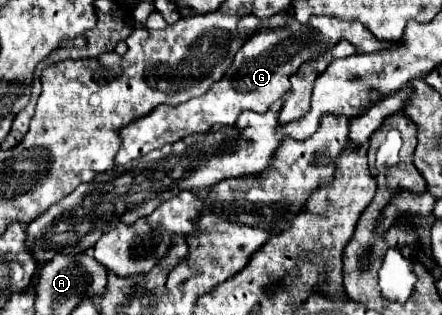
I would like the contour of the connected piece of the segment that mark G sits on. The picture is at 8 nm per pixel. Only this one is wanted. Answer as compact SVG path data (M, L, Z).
M290 16L286 26L278 26L274 30L264 30L254 34L250 42L246 42L238 50L224 78L214 82L214 86L210 86L206 94L178 106L160 104L150 114L124 126L120 134L122 148L118 150L116 166L124 166L126 162L142 154L148 154L150 150L162 148L164 144L172 144L188 134L206 132L216 124L234 124L238 114L244 110L266 112L278 98L286 94L286 90L290 90L288 78L302 66L304 52L310 56L318 50L324 50L326 46L338 44L340 38L352 42L358 52L376 52L376 50L384 50L392 46L392 42L378 40L360 22L346 22L332 16L312 16L310 24L300 24L294 16Z

